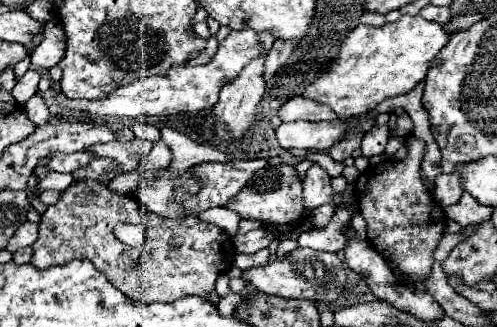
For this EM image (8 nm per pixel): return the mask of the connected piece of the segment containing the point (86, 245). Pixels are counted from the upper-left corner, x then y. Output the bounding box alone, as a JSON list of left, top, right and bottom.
[32,159,268,303]

